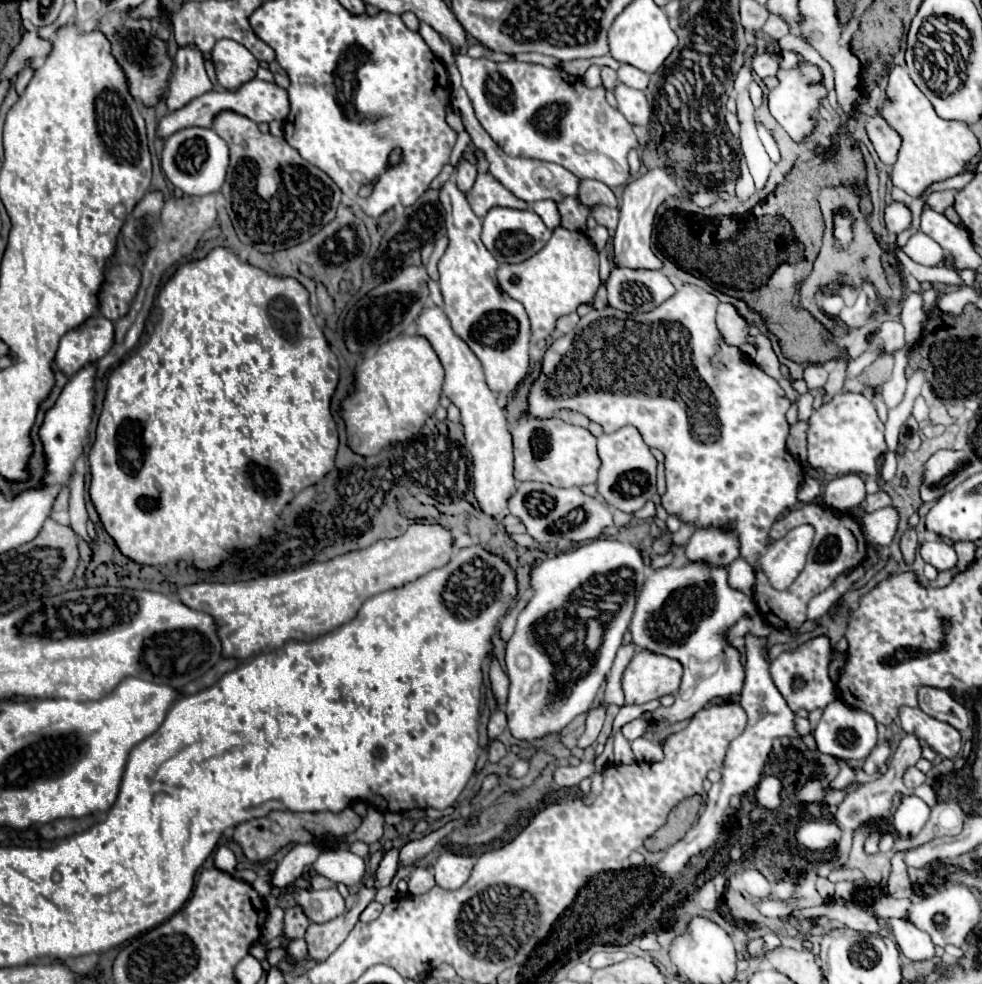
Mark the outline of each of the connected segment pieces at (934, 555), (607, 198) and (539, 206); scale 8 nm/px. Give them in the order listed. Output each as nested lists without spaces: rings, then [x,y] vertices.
[[[926,540],[924,544],[920,544],[918,552],[926,562],[936,566],[938,570],[948,570],[956,566],[956,560],[958,560],[954,548],[942,540]]]
[[[580,180],[580,188],[578,188],[576,198],[580,204],[584,204],[588,208],[594,208],[594,206],[616,208],[618,206],[618,200],[612,194],[612,190],[606,184],[596,182],[596,180]]]
[[[540,200],[536,204],[532,204],[532,210],[544,220],[544,224],[548,224],[548,228],[556,228],[560,224],[560,212],[556,208],[556,204],[552,204],[552,200]]]

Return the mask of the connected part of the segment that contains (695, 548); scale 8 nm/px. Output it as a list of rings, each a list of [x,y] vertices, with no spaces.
[[[700,528],[686,544],[688,562],[706,562],[710,566],[730,566],[738,558],[738,544],[732,530]]]

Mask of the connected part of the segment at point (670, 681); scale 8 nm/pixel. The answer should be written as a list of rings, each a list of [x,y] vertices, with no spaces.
[[[638,650],[622,676],[626,704],[644,704],[664,694],[674,694],[680,686],[682,666],[678,660],[650,650]]]

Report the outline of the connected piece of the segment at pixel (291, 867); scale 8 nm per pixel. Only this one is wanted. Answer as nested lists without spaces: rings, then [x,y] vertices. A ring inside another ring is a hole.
[[[296,844],[280,860],[280,866],[272,876],[274,886],[280,886],[280,888],[290,886],[302,874],[302,870],[318,858],[320,852],[322,852],[322,846],[318,846],[318,844]]]

